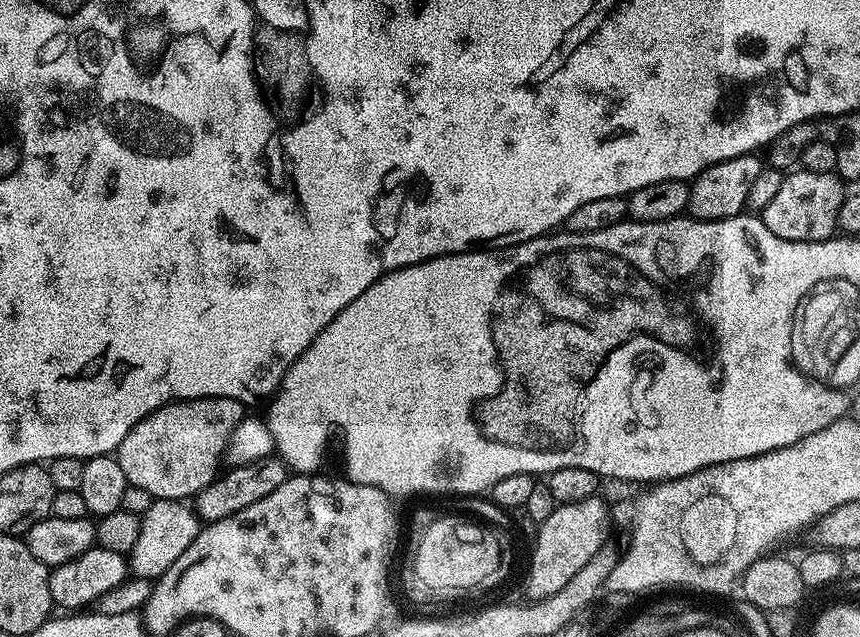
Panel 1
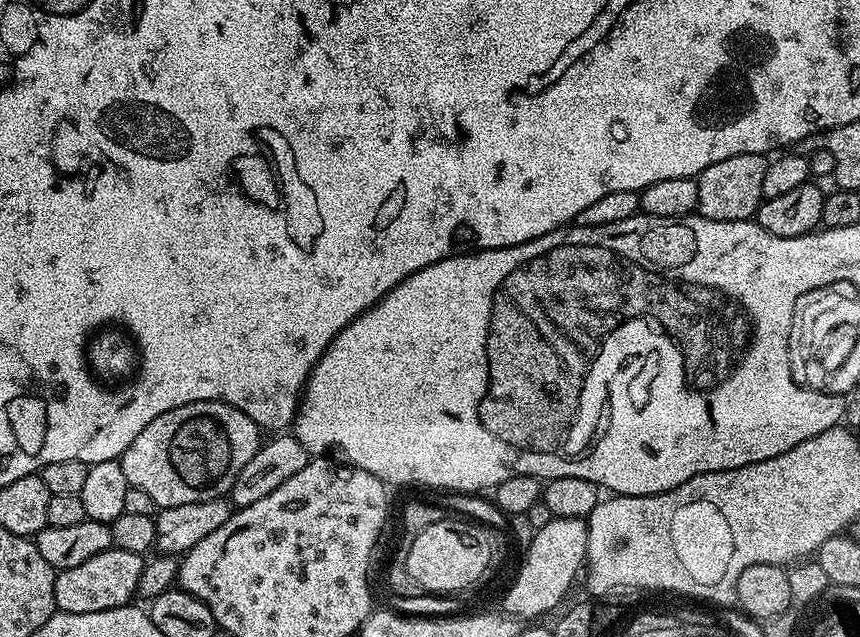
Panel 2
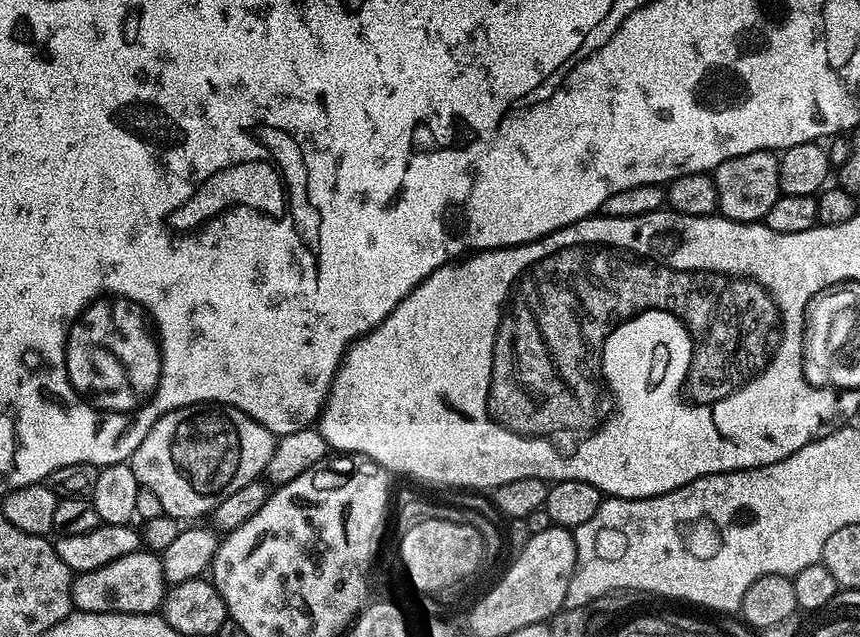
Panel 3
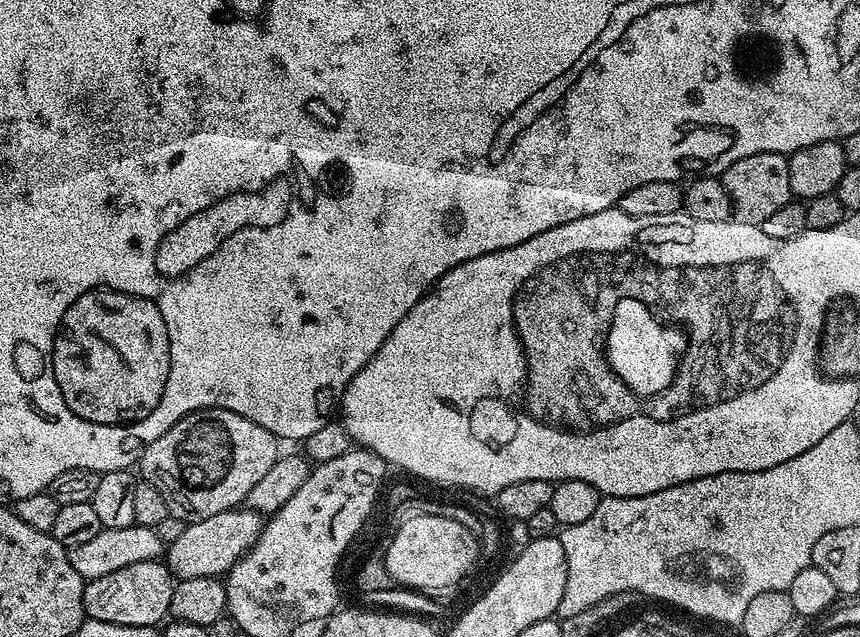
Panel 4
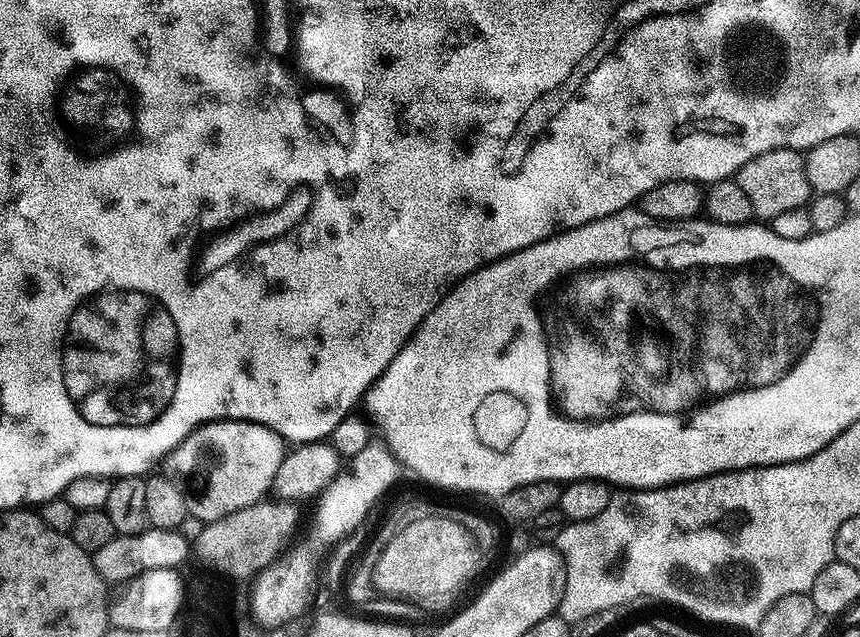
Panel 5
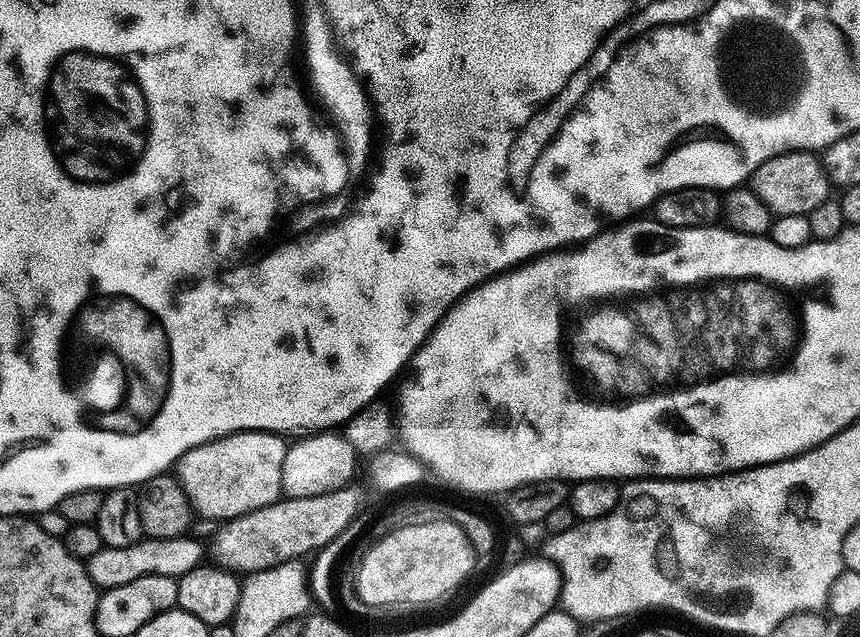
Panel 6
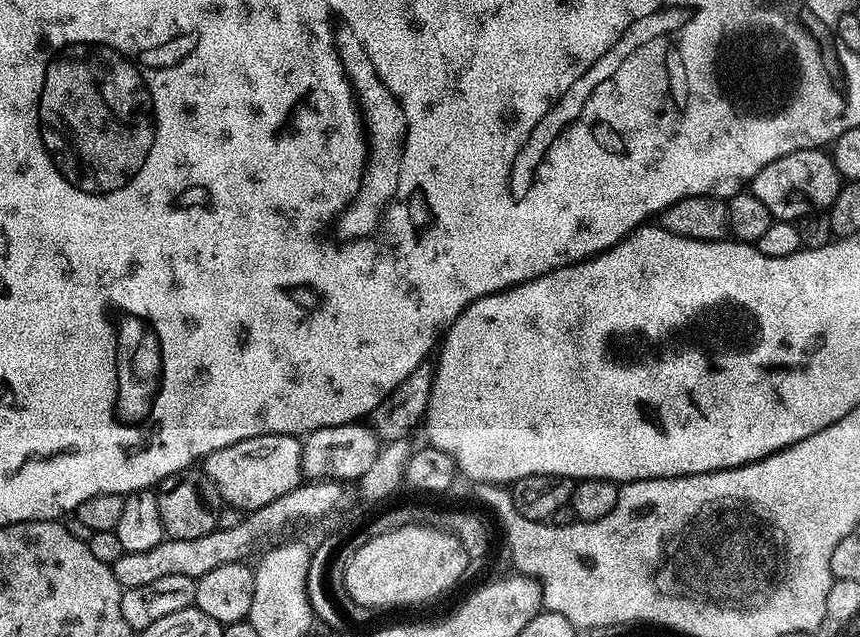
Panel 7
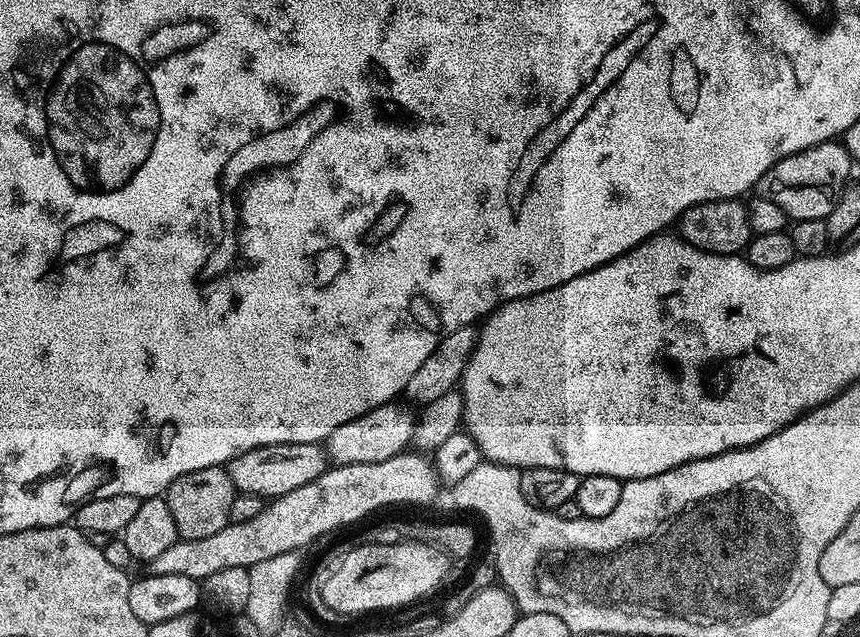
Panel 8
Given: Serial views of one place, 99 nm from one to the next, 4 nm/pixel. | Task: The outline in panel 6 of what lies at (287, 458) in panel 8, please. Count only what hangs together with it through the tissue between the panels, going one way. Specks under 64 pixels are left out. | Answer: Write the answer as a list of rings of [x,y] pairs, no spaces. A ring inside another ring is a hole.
[[[235,432],[202,446],[194,446],[189,452],[182,454],[182,458],[174,465],[174,475],[186,490],[193,513],[197,517],[227,522],[281,499],[284,491],[282,464],[287,453],[288,444],[283,435],[275,432]]]

